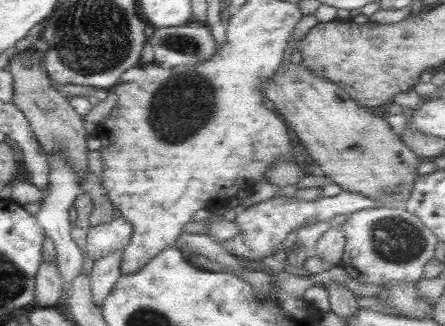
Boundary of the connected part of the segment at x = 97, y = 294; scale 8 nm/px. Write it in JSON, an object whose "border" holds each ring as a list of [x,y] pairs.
{"border":[[[123,250],[114,251],[97,261],[89,273],[90,292],[95,305],[101,309],[105,298],[112,292],[117,280],[122,276]]]}

